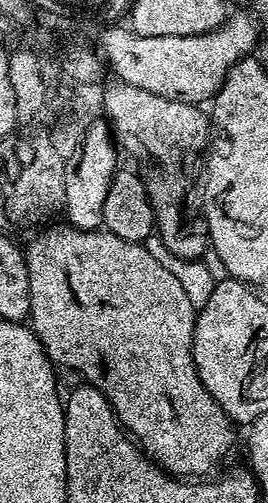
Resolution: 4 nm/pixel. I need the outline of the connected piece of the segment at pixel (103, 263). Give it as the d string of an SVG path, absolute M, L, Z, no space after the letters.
M61 223L61 225L49 224L41 228L36 238L29 243L28 249L24 253L24 265L28 269L28 298L30 307L28 317L30 318L30 328L42 343L44 353L53 366L64 369L73 369L87 384L92 385L108 401L108 406L120 420L121 426L134 438L137 446L151 460L155 461L165 473L177 479L204 479L208 473L232 448L236 445L237 426L218 407L214 395L206 391L202 379L198 379L198 371L194 367L194 355L192 354L192 339L194 337L194 327L196 326L196 314L198 312L190 303L190 295L182 291L182 283L170 275L170 271L164 266L163 260L155 257L147 248L147 244L138 241L127 241L118 239L118 235L98 229L75 229L72 225Z

